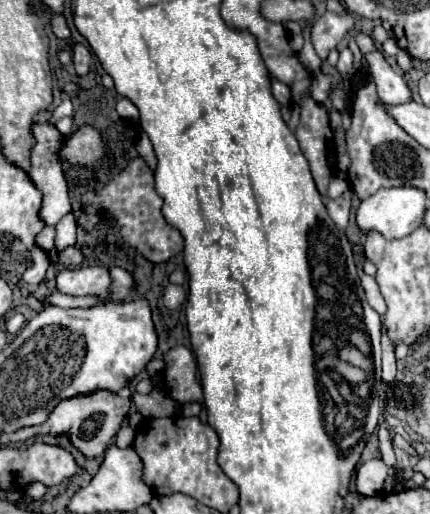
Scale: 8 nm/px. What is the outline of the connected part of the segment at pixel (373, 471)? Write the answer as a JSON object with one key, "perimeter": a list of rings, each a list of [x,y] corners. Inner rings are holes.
{"perimeter":[[[373,458],[369,462],[363,462],[357,468],[357,492],[365,496],[375,496],[385,490],[385,480],[389,476],[389,468],[383,460]]]}

